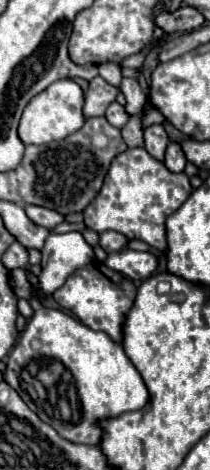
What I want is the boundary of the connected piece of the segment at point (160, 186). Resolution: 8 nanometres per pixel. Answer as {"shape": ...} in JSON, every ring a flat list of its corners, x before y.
{"shape":[[143,147,127,149,111,161,99,195,83,211,85,225,97,233,111,229,127,239,141,239,153,249,165,251,165,219,169,217,169,211,175,213,187,201,191,191,193,189,185,173,169,173,169,169,149,157]]}

